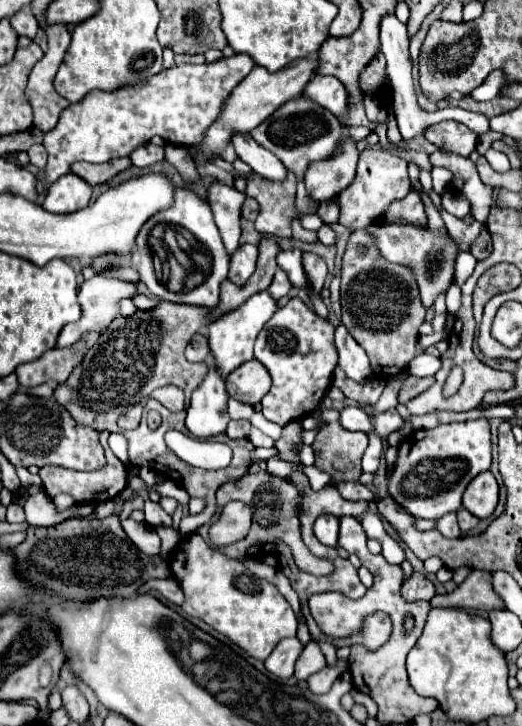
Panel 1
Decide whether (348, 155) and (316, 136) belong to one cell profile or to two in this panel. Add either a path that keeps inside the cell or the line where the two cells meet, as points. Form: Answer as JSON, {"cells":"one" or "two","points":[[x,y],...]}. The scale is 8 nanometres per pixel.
{"cells":"two","points":[[304,175],[312,161],[321,161],[337,153],[341,138],[345,138],[348,135],[349,138],[353,138],[357,142]]}

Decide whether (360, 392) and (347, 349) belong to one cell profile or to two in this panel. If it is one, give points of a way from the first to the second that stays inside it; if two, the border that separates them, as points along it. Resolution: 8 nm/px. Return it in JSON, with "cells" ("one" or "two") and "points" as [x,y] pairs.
{"cells":"two","points":[[337,364],[356,383],[367,383],[368,381],[373,381],[375,377]]}

